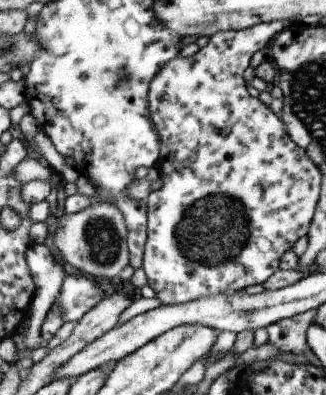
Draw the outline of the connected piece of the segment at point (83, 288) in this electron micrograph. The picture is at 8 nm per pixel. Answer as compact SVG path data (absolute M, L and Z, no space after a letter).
M70 276L65 278L58 304L62 308L62 318L66 322L78 322L90 310L104 300L104 284L88 276Z

